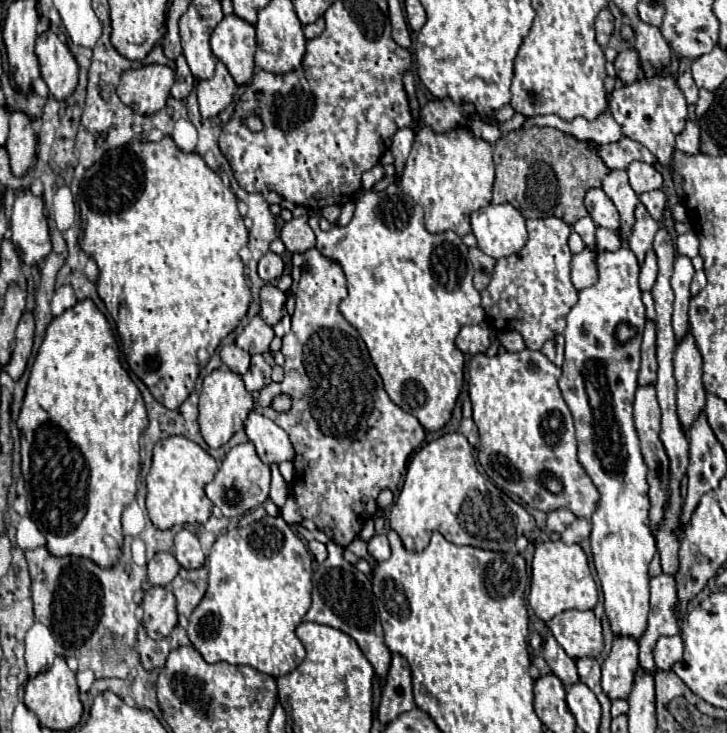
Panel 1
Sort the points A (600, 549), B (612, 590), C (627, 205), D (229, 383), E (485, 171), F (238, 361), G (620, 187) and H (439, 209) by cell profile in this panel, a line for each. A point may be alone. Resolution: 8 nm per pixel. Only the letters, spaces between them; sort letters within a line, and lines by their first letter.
A B
C G
D
E H
F

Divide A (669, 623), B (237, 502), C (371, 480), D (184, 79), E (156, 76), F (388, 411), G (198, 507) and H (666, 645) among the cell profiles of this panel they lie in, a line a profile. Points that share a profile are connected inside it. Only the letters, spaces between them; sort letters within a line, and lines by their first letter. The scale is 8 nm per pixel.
A
B
C F
D
E
G
H

